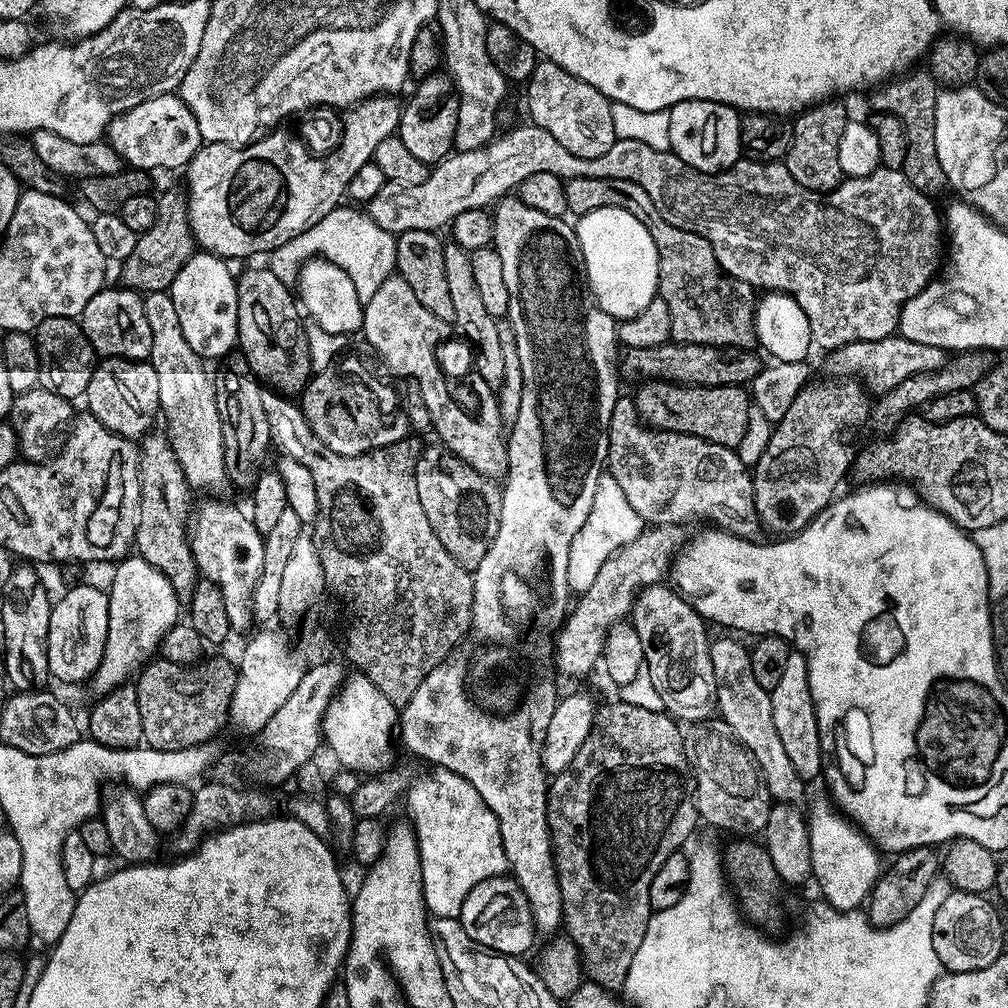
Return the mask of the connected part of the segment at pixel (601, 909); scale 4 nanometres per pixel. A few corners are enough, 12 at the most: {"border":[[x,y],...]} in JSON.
{"border":[[601,703],[548,785],[563,931],[623,989],[698,825],[684,732]]}

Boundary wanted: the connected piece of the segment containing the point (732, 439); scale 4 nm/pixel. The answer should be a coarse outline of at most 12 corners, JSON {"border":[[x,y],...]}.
{"border":[[641,383],[647,427],[737,449],[750,396],[743,387]]}

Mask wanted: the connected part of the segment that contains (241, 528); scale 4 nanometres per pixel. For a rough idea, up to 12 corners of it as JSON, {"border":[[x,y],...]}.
{"border":[[199,501],[197,573],[221,588],[231,631],[254,624],[264,537],[251,515]]}

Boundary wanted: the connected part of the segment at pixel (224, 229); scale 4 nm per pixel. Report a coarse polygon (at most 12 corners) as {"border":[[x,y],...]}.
{"border":[[204,144],[186,165],[188,221],[203,251],[229,262],[270,254],[341,200],[266,218],[230,220],[240,146]]}

